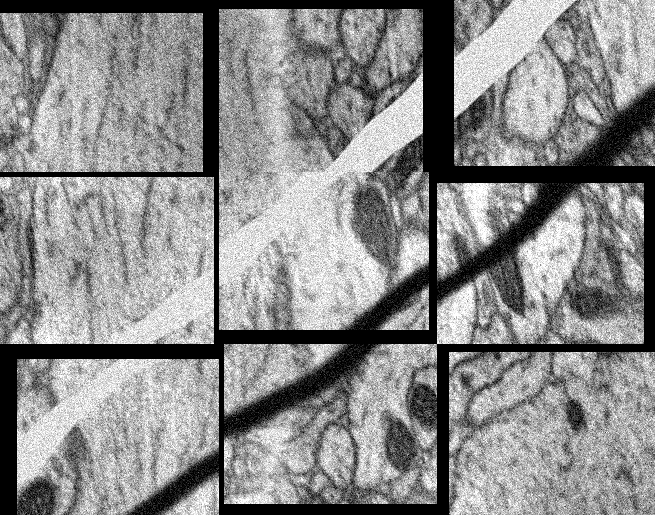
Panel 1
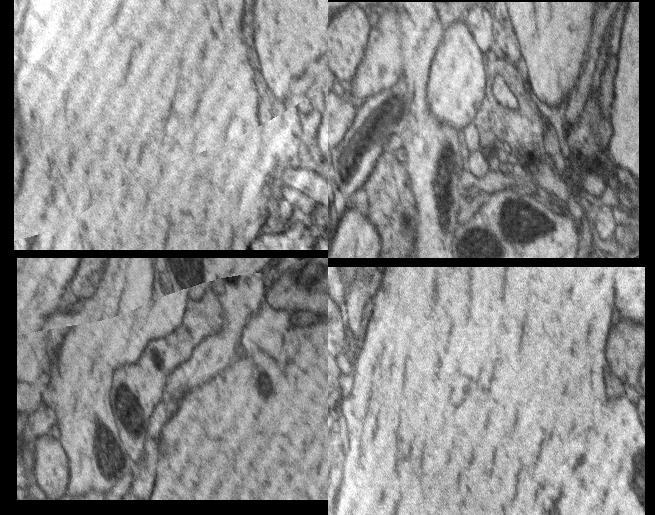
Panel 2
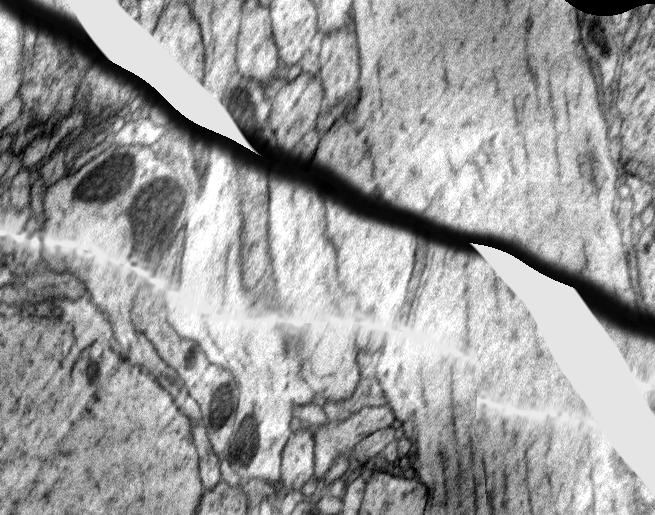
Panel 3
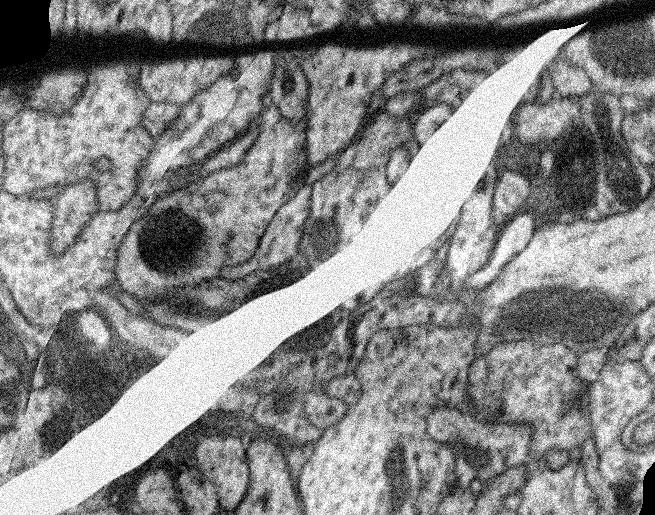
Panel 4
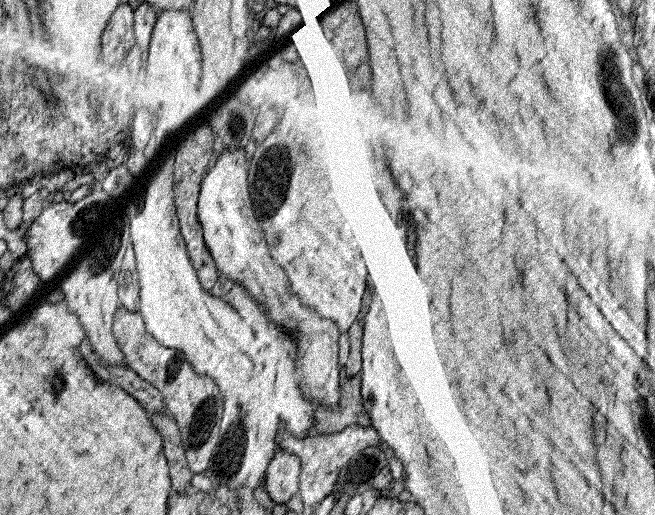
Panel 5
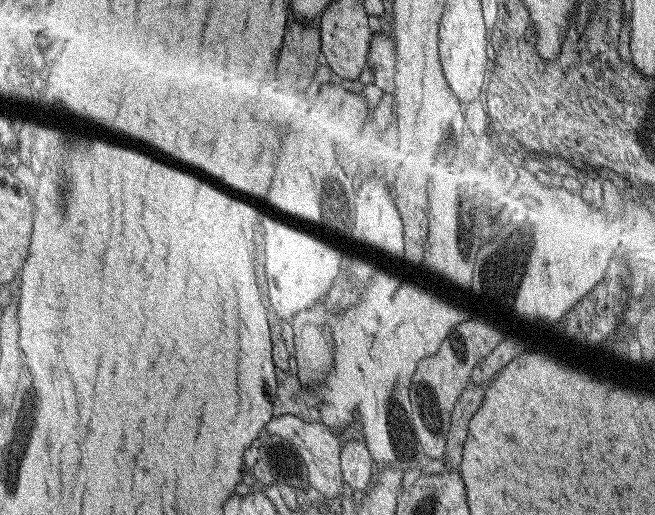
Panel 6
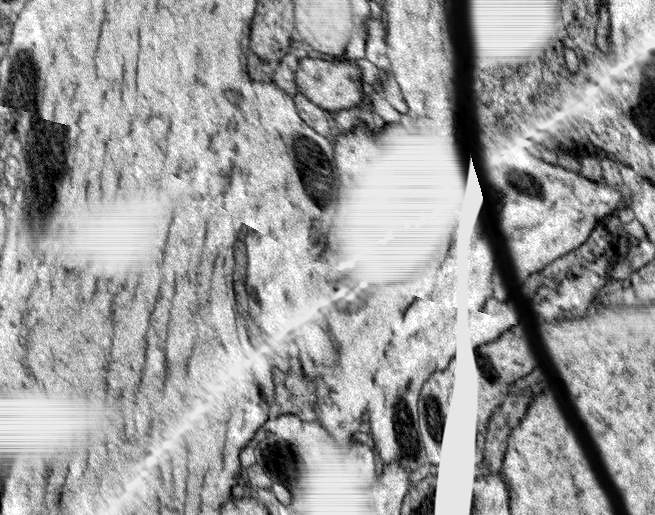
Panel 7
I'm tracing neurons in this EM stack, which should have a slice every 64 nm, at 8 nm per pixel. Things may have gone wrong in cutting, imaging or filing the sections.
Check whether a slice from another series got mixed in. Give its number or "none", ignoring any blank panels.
4

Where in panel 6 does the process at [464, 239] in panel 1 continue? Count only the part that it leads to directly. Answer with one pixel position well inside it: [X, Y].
[411, 188]

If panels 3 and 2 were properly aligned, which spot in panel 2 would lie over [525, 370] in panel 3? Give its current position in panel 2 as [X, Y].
[132, 99]

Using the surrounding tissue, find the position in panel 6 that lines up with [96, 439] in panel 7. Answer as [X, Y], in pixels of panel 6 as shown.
[110, 415]

